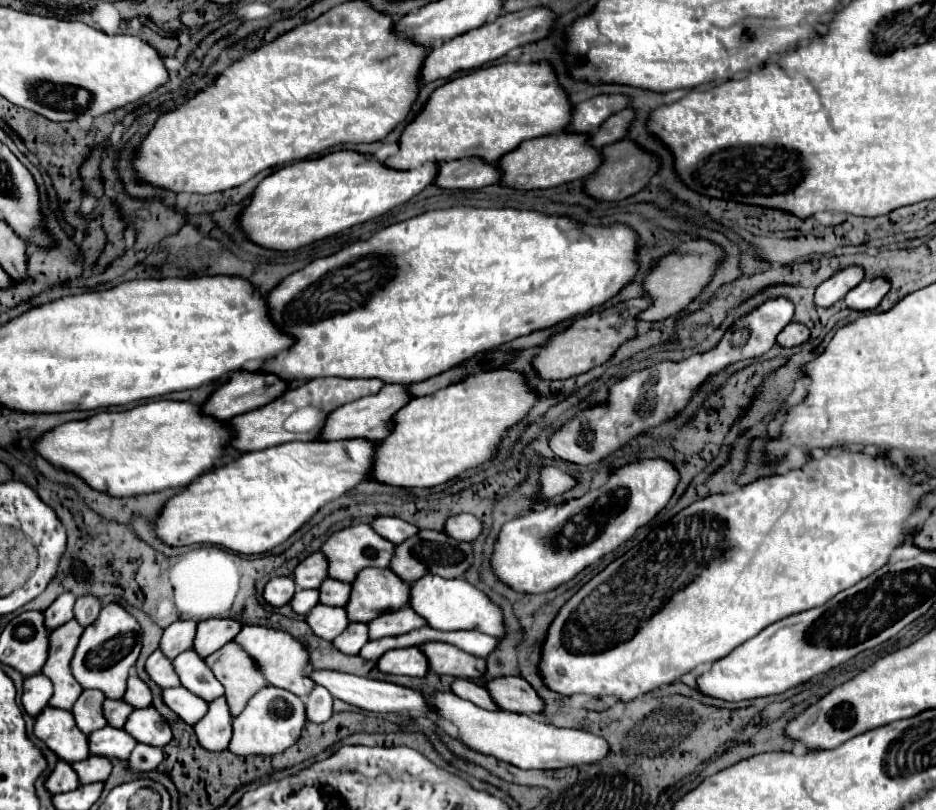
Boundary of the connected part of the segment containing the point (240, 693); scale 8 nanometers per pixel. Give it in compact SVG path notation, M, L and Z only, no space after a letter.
M233 641L205 657L205 665L209 665L217 681L225 687L225 699L233 717L237 717L247 701L267 685L251 657Z

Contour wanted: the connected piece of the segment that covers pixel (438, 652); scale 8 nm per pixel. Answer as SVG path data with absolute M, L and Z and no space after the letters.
M429 641L419 645L421 653L427 657L431 671L439 675L451 675L461 679L481 679L485 675L485 659L473 657L449 643Z

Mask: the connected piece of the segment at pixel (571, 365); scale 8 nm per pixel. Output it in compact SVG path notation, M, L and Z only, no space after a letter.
M647 297L629 299L629 301L621 301L617 305L611 305L603 311L595 311L591 315L583 315L583 317L575 319L565 331L551 335L547 339L547 343L541 345L539 353L531 361L535 373L539 375L539 379L555 381L555 379L577 377L597 365L603 365L619 349L621 343L625 343L627 339L631 339L635 335L633 327L637 323L637 313L641 309L645 309L647 303L649 303Z

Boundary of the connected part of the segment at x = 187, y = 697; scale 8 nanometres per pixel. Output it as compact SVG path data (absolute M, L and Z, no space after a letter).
M173 687L163 691L163 701L165 705L181 717L187 725L195 725L205 713L207 713L207 703L201 701L201 697L189 693L183 687Z

